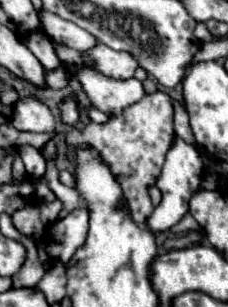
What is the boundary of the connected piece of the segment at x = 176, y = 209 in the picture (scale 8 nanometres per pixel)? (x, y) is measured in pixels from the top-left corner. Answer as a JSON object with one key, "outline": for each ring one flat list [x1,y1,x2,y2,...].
{"outline":[[176,137,172,149,166,155,166,163,162,167,162,175,158,177,158,181,156,182,156,186,162,193,162,203,146,219,146,227,152,233,162,233,162,231,168,231,174,225,178,225,180,219,188,213,190,195,200,187,202,179,204,179,204,167,202,167,200,153,196,151,196,147,184,143,180,137]]}

